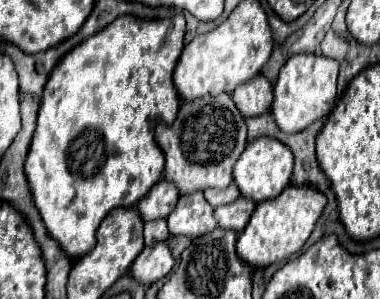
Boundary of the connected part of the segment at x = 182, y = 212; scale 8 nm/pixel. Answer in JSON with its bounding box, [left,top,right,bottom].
[167,192,217,238]

